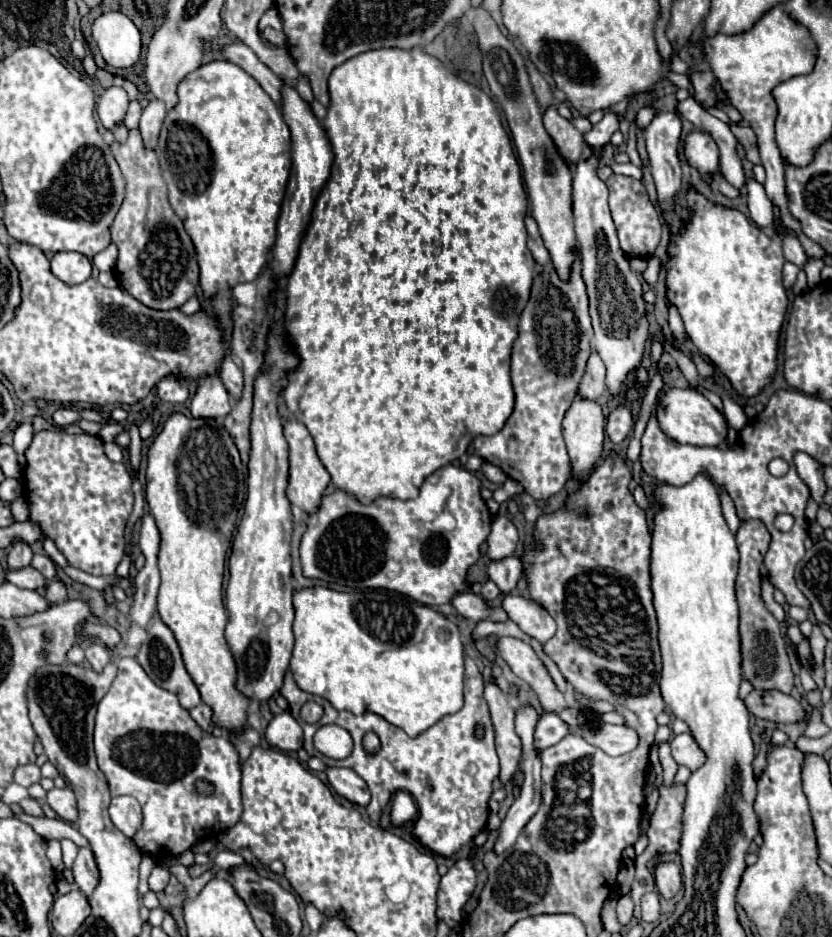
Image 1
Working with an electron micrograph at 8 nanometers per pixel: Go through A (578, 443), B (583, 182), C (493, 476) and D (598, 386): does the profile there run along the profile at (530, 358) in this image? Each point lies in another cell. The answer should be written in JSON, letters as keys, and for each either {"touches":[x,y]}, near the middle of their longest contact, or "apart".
{"A":{"touches":[563,436]},"B":{"touches":[588,305]},"C":{"touches":[497,466]},"D":{"touches":[584,370]}}

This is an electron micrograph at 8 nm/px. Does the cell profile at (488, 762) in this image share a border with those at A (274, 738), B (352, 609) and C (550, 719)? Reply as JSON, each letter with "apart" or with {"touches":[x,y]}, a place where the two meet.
{"A":{"touches":[300,726]},"B":{"touches":[377,713]},"C":"apart"}

